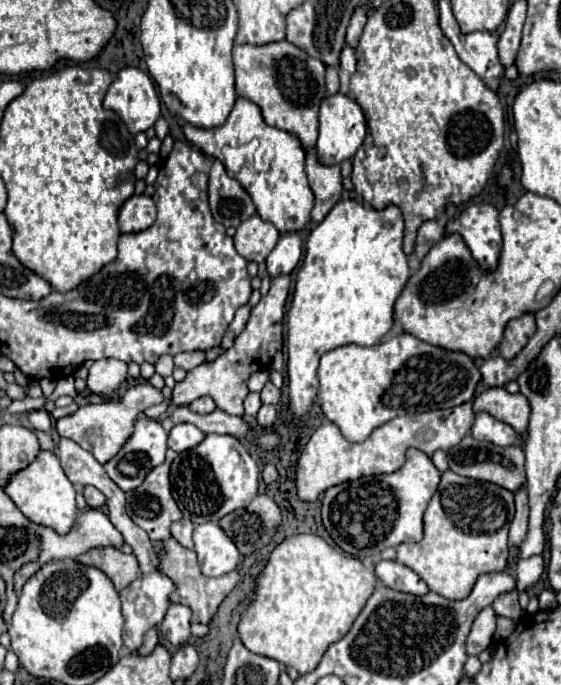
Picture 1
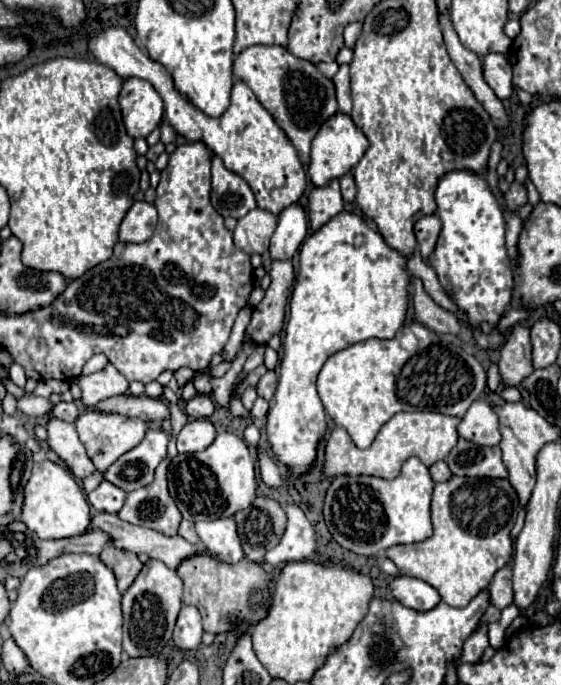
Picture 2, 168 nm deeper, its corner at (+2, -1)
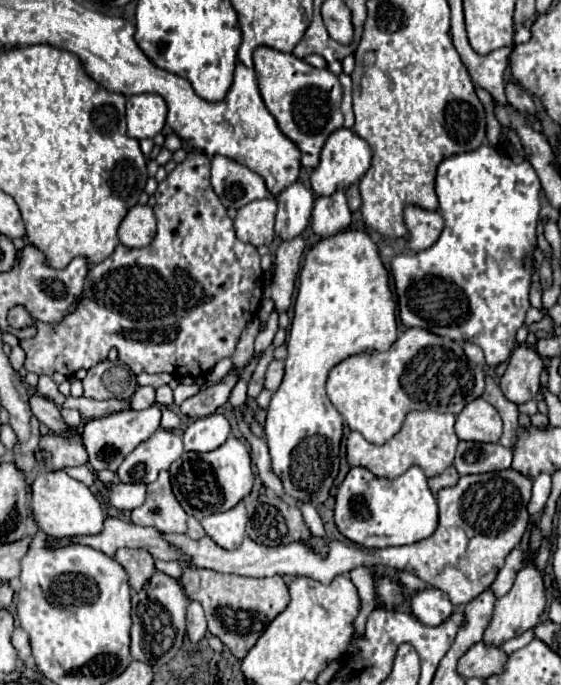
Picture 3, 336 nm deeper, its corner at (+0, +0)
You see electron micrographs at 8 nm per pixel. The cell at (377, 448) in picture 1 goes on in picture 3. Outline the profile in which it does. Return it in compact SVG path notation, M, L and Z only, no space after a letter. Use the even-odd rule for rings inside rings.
M430 409L428 411L412 411L410 415L406 415L406 421L404 421L400 433L394 435L394 439L390 439L384 445L372 445L356 431L352 431L346 441L348 463L352 467L362 465L362 467L370 469L374 475L386 477L386 479L400 477L414 465L424 469L426 477L436 477L446 467L452 465L456 447L458 447L458 437L454 433L454 415L438 413L438 411L430 411Z

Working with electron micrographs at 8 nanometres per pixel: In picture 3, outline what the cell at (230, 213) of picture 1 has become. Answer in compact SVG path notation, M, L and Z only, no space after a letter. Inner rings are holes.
M216 155L212 159L212 187L222 205L234 209L270 195L264 179L258 173L222 155Z

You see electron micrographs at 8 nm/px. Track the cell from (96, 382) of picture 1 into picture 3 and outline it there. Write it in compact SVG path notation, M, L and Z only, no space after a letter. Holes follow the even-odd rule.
M102 361L98 365L94 365L92 369L88 369L88 375L86 379L82 381L84 383L84 397L88 399L112 399L114 395L102 385L102 373L106 369L110 369L112 363L110 361Z

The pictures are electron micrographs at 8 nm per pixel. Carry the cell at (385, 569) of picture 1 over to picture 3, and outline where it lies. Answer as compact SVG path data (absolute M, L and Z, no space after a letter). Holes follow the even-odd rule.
M428 587L424 591L418 591L412 597L412 613L424 625L438 627L454 613L454 605L450 603L450 599L448 599L448 595L444 591Z

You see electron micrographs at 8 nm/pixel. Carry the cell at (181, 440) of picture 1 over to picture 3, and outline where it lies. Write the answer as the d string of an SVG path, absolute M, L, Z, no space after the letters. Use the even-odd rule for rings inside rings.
M214 413L208 417L196 419L186 431L184 431L184 449L186 451L214 451L218 449L230 435L230 423L224 415Z

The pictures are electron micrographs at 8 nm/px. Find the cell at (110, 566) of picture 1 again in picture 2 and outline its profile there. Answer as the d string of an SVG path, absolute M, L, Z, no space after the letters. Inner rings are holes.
M106 546L100 554L100 560L112 568L116 580L118 580L118 590L124 594L128 590L128 586L134 582L134 578L138 576L138 572L142 570L142 562L138 560L136 554L132 552L124 552L124 550L116 550L112 546Z

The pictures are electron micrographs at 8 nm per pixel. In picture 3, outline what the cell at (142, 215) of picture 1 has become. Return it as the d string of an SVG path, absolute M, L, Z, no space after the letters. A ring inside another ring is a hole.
M134 205L124 221L120 223L118 237L120 243L134 249L134 247L146 247L156 235L156 217L152 207L148 205Z

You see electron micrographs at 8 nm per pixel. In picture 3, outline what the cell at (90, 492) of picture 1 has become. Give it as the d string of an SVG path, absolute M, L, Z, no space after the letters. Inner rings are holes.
M114 483L108 491L108 501L112 507L122 511L132 511L140 507L146 499L146 485L144 483Z

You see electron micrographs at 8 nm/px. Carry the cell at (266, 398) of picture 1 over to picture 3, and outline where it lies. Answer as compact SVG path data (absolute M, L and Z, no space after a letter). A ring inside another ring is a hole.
M274 359L274 361L268 365L264 387L270 389L270 391L276 391L276 389L280 387L280 383L282 383L282 377L284 377L284 361Z

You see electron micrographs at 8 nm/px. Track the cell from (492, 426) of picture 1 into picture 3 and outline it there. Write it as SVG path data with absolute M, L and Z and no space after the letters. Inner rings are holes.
M478 397L470 401L456 417L454 431L462 441L496 443L502 435L502 419L488 401Z

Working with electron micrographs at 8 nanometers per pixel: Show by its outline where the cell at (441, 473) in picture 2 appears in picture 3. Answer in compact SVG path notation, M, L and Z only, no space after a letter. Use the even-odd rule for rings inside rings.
M450 465L442 475L436 475L436 477L432 477L432 479L428 479L428 487L430 487L430 491L436 495L440 489L444 489L444 487L454 487L456 483L458 483L458 479L460 479L460 475L458 475L458 471Z

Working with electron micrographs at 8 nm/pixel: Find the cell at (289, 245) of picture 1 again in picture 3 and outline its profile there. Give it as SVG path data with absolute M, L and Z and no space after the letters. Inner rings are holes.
M294 181L282 193L278 193L276 201L278 201L276 235L280 239L298 237L310 221L310 213L312 213L312 205L314 205L314 193L308 187L304 187L304 183Z

